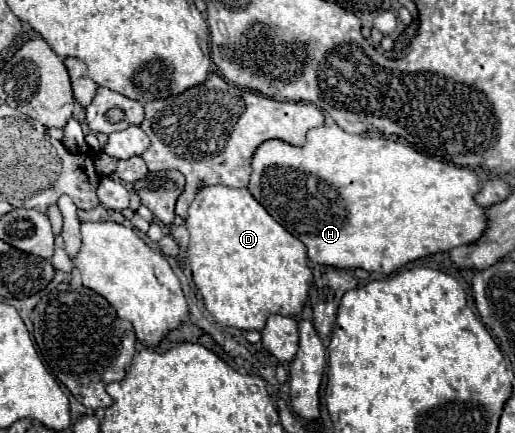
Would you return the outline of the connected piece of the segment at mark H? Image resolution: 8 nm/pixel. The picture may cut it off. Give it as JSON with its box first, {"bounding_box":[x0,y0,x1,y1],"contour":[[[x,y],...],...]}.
{"bounding_box":[249,124,487,274],"contour":[[[337,124],[319,126],[319,128],[309,130],[307,142],[303,148],[283,144],[281,140],[267,140],[267,144],[261,144],[253,156],[253,174],[251,174],[251,182],[249,182],[249,192],[289,234],[293,234],[295,238],[299,238],[307,246],[307,256],[311,262],[323,266],[335,266],[335,268],[343,268],[343,270],[363,268],[367,272],[393,274],[395,270],[399,270],[401,266],[405,266],[407,262],[413,262],[417,258],[423,258],[423,256],[429,256],[435,252],[449,252],[449,250],[463,246],[463,244],[473,244],[487,230],[485,208],[475,202],[475,196],[481,192],[481,182],[479,182],[477,172],[463,168],[463,166],[457,166],[457,164],[439,162],[435,158],[423,156],[421,152],[413,150],[402,140],[391,140],[381,136],[370,138],[364,134],[349,134],[343,132]]]}

